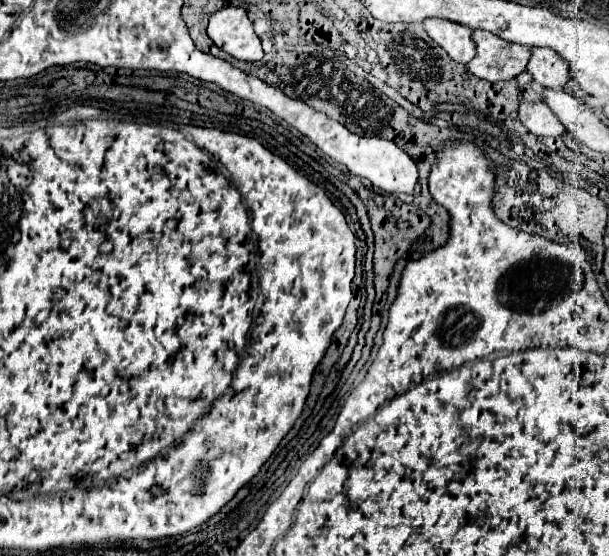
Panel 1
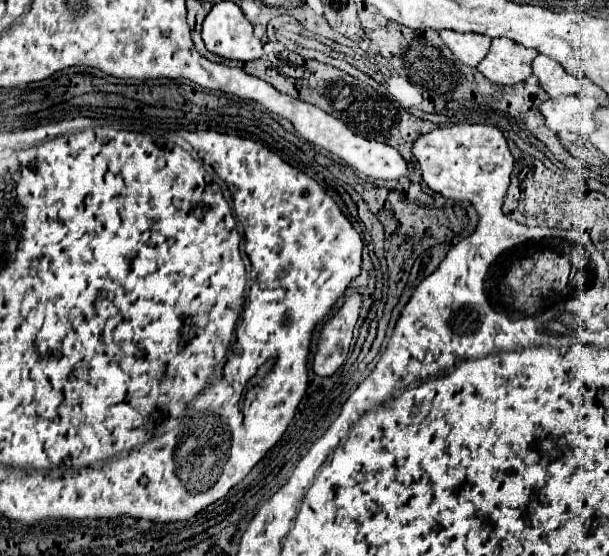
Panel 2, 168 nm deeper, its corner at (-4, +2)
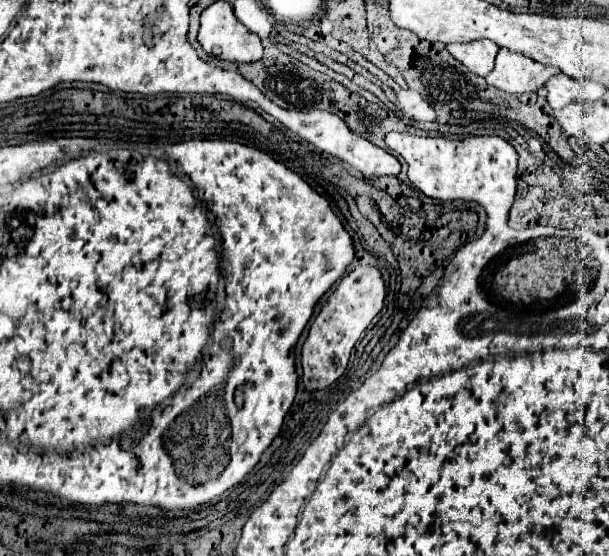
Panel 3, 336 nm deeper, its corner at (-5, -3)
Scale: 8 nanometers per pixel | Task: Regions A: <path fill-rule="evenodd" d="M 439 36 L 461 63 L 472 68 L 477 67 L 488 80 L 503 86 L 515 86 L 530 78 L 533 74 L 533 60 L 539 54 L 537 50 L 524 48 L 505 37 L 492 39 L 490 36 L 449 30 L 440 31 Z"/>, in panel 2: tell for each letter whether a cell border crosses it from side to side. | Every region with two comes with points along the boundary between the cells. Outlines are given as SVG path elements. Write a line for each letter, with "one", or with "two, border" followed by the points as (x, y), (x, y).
A: two, border (492, 39), (487, 53), (477, 67)

